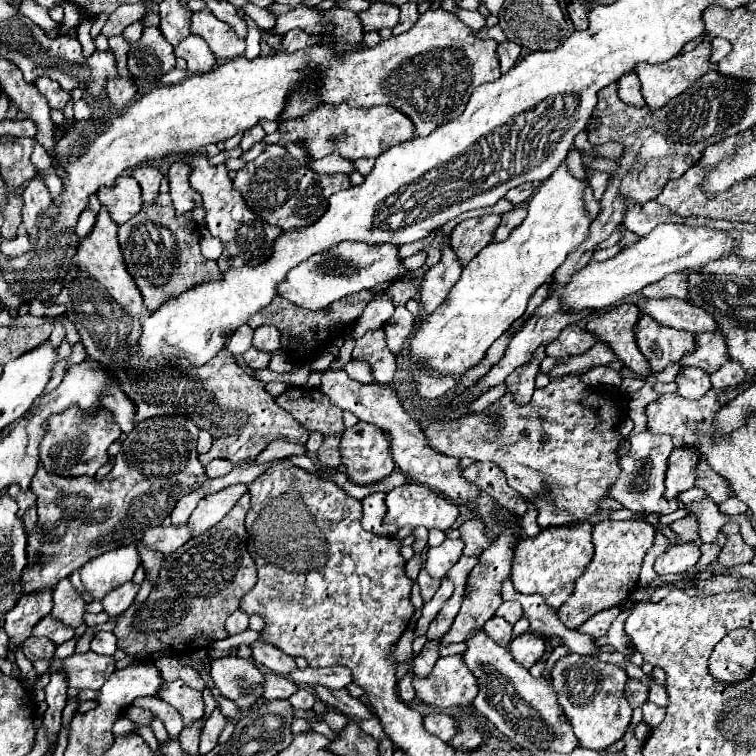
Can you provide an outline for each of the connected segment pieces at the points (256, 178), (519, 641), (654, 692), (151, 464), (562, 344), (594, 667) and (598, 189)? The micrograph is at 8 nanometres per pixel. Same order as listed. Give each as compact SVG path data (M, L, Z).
M269 144L265 152L249 162L245 168L237 170L233 180L235 188L241 190L245 202L255 210L265 222L279 226L281 230L293 230L313 224L327 210L327 198L339 190L351 186L345 174L315 174L309 168L301 166L299 160L277 144Z
M525 632L517 638L513 638L513 642L509 644L511 656L523 666L523 668L531 668L545 652L545 638L539 634L531 634Z
M652 674L649 675L650 681L650 692L649 692L649 700L651 702L655 702L655 704L659 704L661 707L666 707L668 704L668 695L666 693L665 688L661 684L657 684L654 681L654 677Z
M175 414L153 416L129 432L129 442L121 446L115 466L103 482L83 476L61 478L39 466L31 480L31 490L37 496L39 532L27 538L23 590L51 588L59 580L69 578L89 558L135 544L147 528L159 526L173 512L179 498L207 480L205 468L197 460L197 438L199 428L193 420Z
M571 324L565 330L561 330L561 334L547 346L545 352L551 358L563 360L563 358L569 358L569 356L583 354L585 350L589 350L595 344L597 344L597 336L593 332Z
M567 654L553 666L551 682L557 690L557 702L565 710L581 746L601 750L623 738L625 728L631 722L631 706L623 696L623 688L627 682L625 670L615 664L605 664L601 660L597 660L595 664L593 656Z
M591 170L588 174L590 186L593 190L593 195L595 199L599 202L601 196L606 190L610 176L606 172L601 172L599 170Z

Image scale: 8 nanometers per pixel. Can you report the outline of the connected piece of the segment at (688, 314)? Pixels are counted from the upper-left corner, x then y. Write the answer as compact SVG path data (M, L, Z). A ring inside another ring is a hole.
M637 298L637 308L641 314L649 314L657 322L671 328L683 328L689 332L717 332L715 320L701 308L681 302L677 298Z

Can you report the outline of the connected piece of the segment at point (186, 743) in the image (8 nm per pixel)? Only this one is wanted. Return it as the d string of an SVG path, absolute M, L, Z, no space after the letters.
M203 718L193 720L189 726L183 726L183 732L181 732L179 740L181 740L181 746L183 746L187 752L199 754L197 746L199 746L199 736L201 736L203 728L205 728L205 720L203 720Z

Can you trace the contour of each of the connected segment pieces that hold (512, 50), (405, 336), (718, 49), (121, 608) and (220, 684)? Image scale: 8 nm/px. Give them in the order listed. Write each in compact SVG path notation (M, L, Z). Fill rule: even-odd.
M505 42L497 48L497 56L499 56L499 64L501 64L501 74L509 72L517 58L519 58L519 52L521 52L521 46L517 46L515 42Z
M397 306L395 314L385 324L385 336L387 346L393 354L401 354L405 342L409 340L409 334L413 334L413 314L405 306Z
M713 38L713 40L711 40L711 62L717 64L729 50L731 50L731 44L729 44L727 40Z
M129 580L129 582L125 582L125 586L119 586L117 590L109 592L101 600L101 604L109 612L109 616L119 616L121 612L125 612L131 606L131 602L137 596L137 592L139 592L139 584Z
M227 656L211 662L211 680L225 698L237 702L239 710L249 708L259 696L261 672L251 660Z

